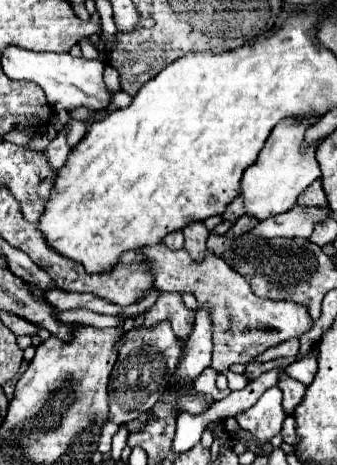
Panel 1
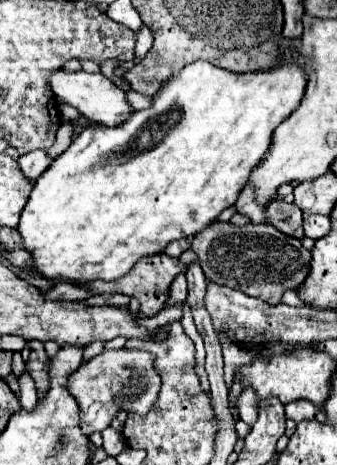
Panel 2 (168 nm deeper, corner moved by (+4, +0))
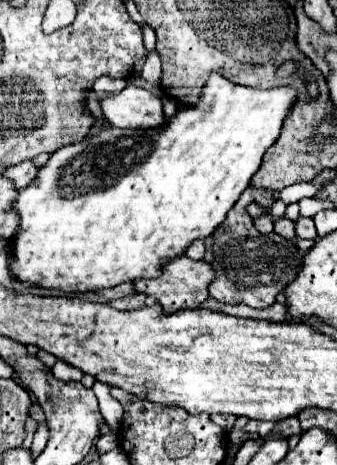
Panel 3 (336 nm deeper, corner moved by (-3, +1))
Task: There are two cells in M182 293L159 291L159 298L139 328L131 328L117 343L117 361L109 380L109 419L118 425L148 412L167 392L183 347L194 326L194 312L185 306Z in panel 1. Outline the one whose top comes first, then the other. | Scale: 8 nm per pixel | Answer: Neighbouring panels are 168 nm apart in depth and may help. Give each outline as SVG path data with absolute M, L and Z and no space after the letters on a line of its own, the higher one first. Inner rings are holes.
M159 291L159 298L149 312L145 313L145 327L156 326L157 322L168 321L174 333L185 347L194 326L194 312L185 306L182 293Z
M157 322L156 326L131 328L117 343L117 361L109 380L109 419L118 425L131 422L141 413L148 412L167 392L170 378L176 372L182 356L182 341L174 333L170 322Z

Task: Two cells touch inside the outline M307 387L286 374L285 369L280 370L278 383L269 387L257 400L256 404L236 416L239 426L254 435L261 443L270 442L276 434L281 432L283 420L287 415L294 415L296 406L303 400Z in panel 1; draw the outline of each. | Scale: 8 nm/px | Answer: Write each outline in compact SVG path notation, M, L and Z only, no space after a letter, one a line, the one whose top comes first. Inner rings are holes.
M285 369L280 370L276 385L282 392L282 406L286 414L294 415L294 410L296 410L296 406L303 400L307 387L291 378L291 376L288 376Z
M276 385L269 387L251 408L237 415L236 421L258 441L266 443L281 432L287 415L282 406L282 392Z

